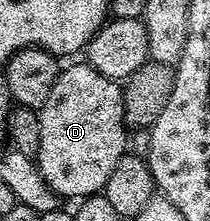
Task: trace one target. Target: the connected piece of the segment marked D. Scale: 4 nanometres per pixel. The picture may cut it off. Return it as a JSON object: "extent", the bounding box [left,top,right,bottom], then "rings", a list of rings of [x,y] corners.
{"extent":[36,64,128,199],"rings":[[[81,64],[70,65],[67,69],[65,66],[59,72],[56,83],[52,83],[52,92],[49,93],[48,100],[44,102],[44,107],[38,110],[40,147],[36,164],[40,175],[44,175],[44,183],[48,183],[48,187],[52,187],[52,191],[62,199],[81,199],[101,194],[113,169],[128,149],[128,126],[124,119],[122,85],[115,78],[106,77],[100,71],[96,71],[93,65]]]}

